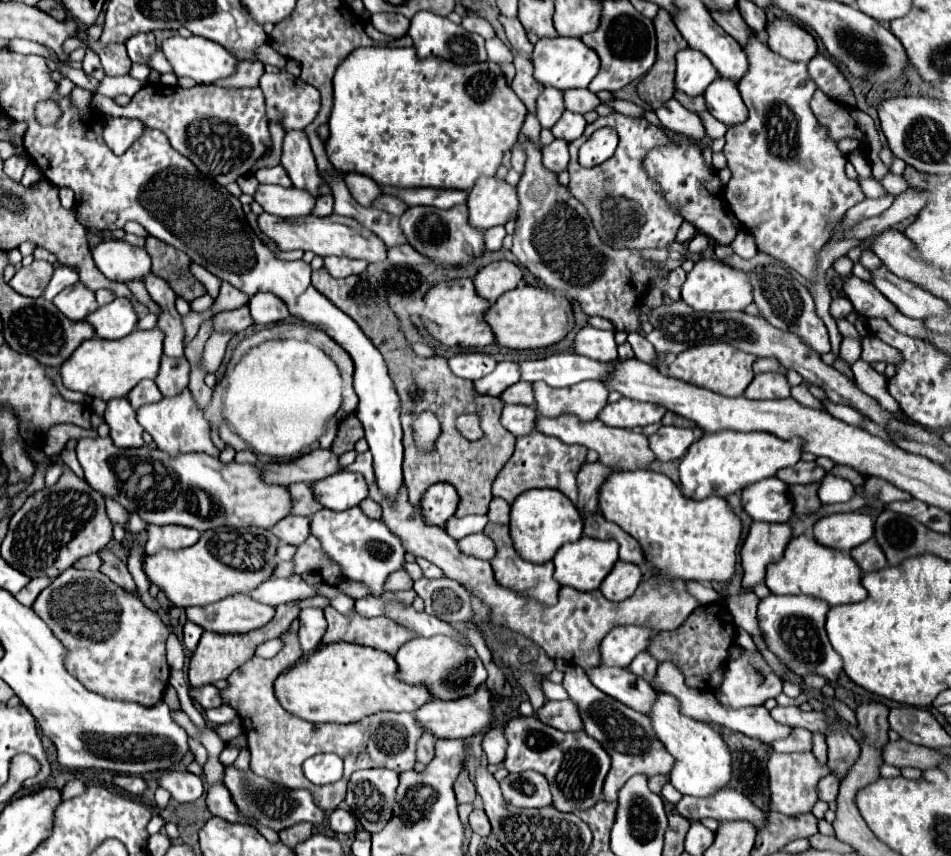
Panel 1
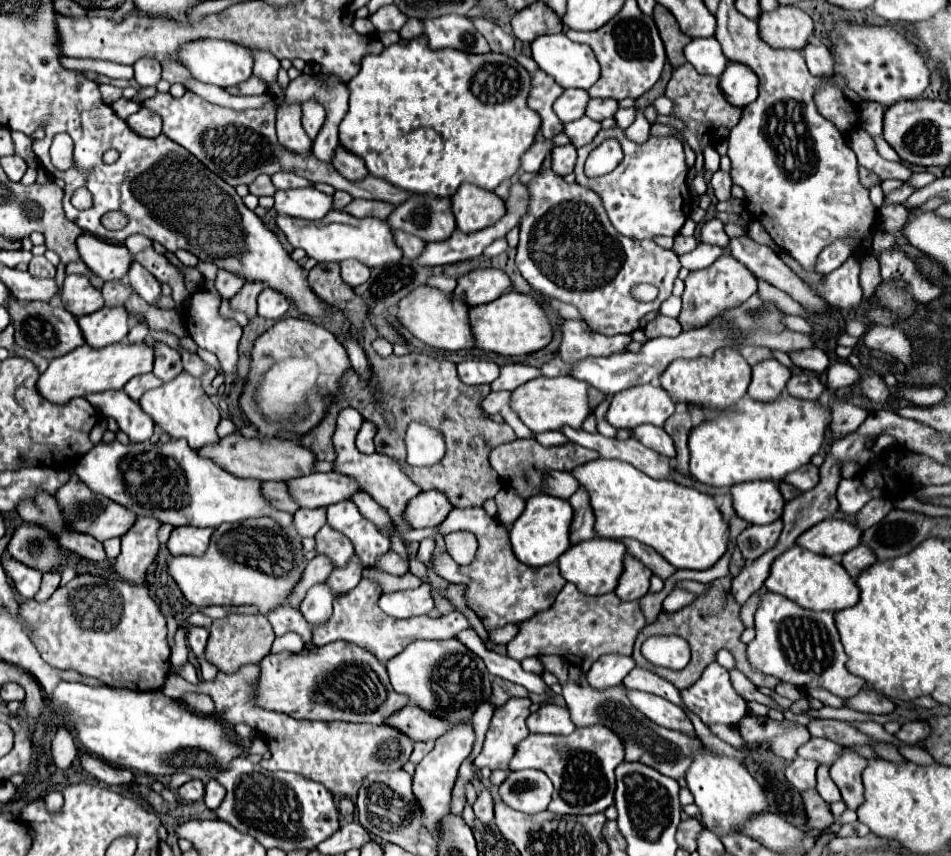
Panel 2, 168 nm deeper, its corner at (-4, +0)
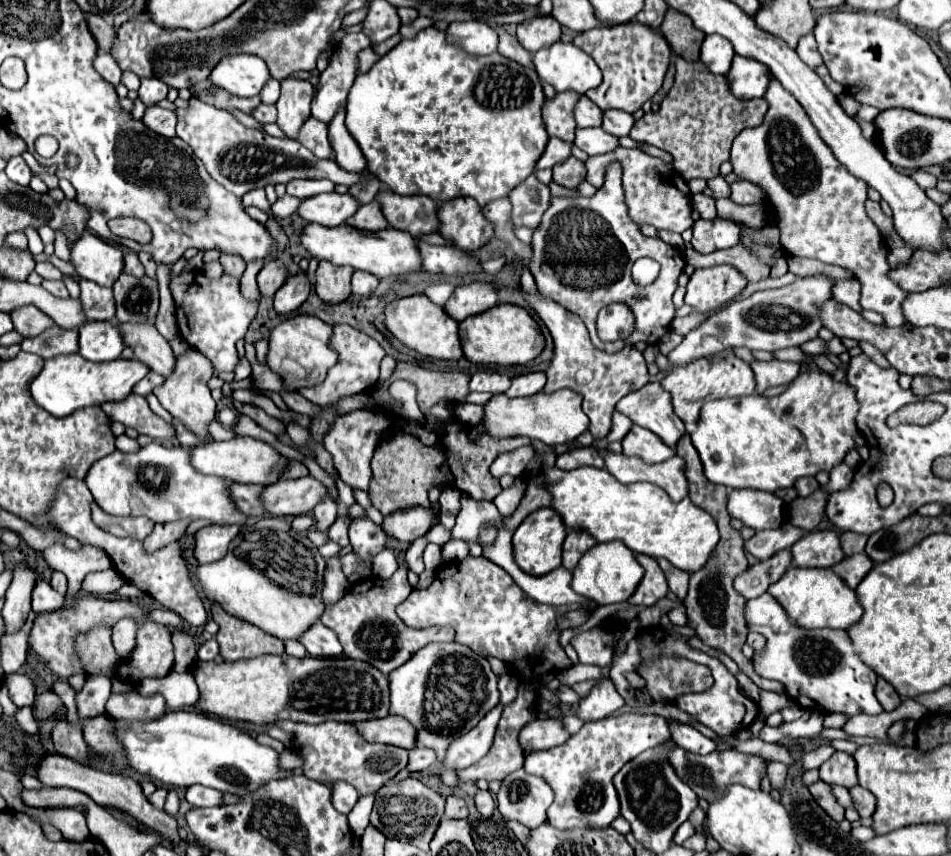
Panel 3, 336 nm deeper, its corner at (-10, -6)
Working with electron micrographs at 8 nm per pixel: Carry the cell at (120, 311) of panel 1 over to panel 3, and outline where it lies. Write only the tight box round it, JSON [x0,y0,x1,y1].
[79,321,125,363]

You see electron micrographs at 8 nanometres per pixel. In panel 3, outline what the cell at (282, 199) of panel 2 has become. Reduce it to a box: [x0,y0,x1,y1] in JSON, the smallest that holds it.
[297,193,361,227]

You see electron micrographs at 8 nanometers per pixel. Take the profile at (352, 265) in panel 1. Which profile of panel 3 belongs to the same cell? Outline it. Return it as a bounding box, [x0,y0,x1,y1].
[351,271,379,297]

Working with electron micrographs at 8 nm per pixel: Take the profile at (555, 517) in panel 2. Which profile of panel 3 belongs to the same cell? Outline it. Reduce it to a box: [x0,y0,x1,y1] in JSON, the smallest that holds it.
[513,507,567,577]

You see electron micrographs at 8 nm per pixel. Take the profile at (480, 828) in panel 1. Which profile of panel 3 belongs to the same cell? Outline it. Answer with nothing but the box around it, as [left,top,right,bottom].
[475,791,495,817]

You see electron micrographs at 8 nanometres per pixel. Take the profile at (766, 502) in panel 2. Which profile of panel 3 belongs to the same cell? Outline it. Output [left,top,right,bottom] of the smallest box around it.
[727,489,783,529]

